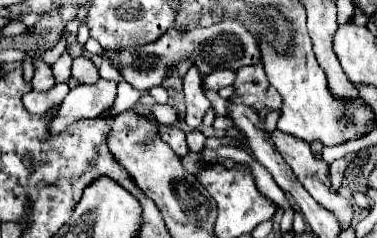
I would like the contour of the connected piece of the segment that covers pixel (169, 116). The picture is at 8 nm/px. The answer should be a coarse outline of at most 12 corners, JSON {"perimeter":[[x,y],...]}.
{"perimeter":[[154,104],[158,124],[178,124],[180,114],[174,106]]}

